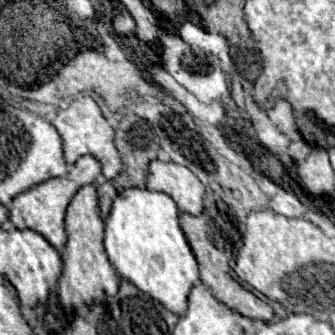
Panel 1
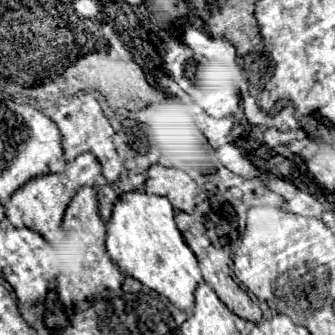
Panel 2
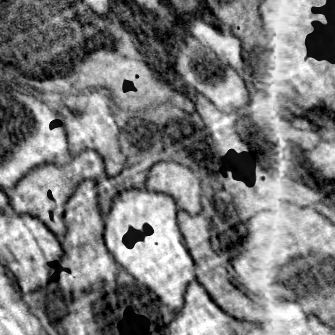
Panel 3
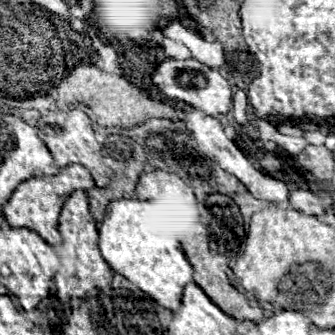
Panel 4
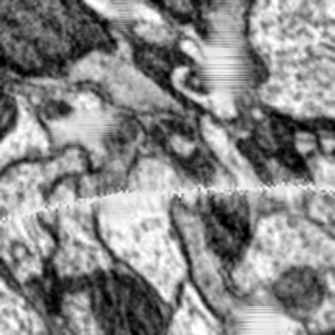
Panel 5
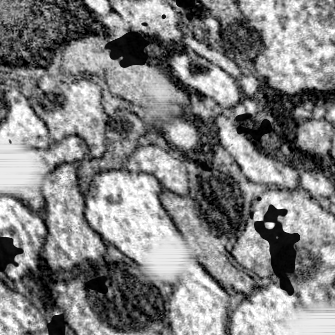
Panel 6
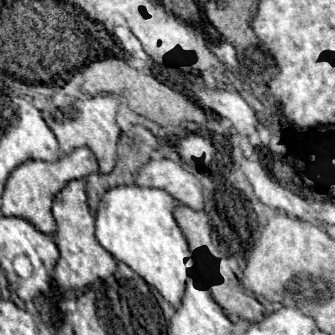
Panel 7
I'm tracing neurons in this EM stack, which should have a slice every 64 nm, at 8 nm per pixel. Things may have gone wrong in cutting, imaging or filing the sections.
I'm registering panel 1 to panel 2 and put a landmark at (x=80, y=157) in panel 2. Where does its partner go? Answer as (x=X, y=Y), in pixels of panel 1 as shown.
(x=80, y=159)

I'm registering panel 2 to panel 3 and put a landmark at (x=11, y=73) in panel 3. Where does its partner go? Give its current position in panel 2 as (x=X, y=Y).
(x=2, y=83)

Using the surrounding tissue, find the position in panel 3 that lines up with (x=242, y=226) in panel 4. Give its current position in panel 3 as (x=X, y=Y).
(x=245, y=224)

